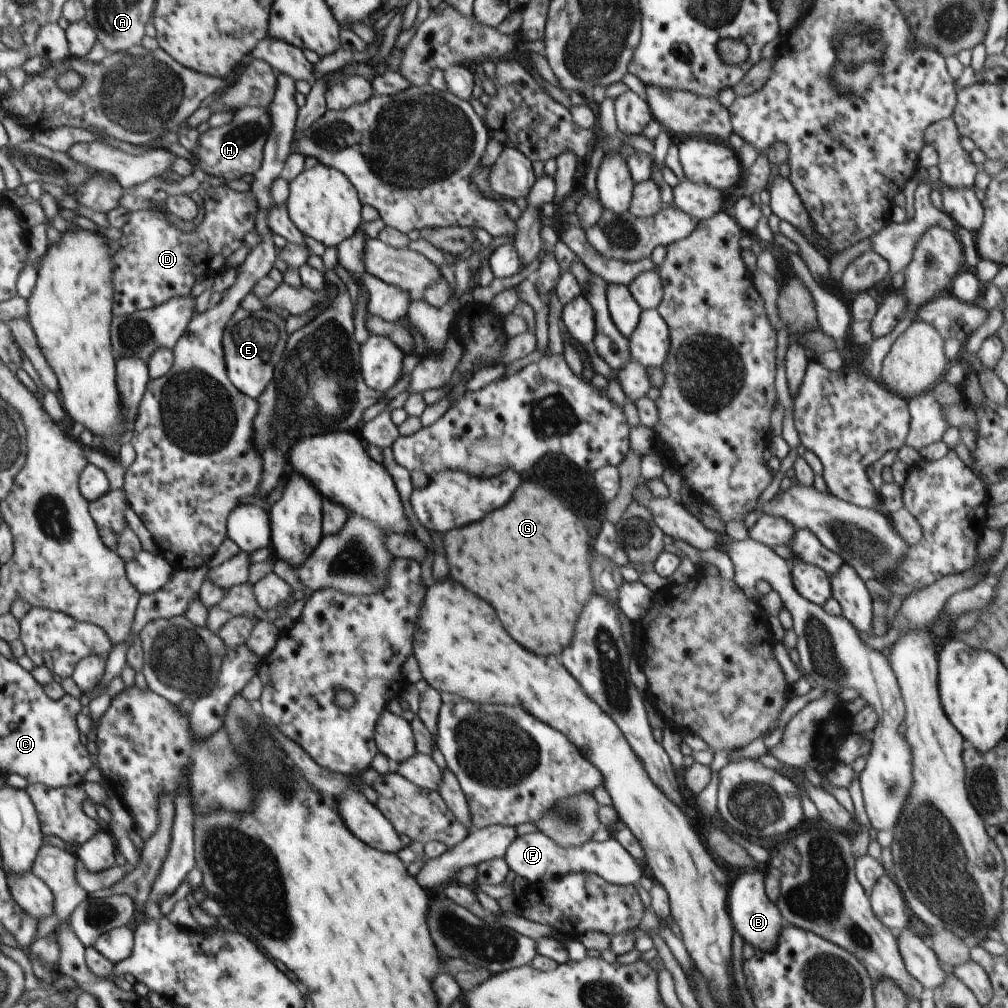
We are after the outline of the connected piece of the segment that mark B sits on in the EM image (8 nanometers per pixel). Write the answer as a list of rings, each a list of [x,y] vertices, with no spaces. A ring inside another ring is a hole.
[[[750,869],[752,872],[742,874],[736,884],[730,890],[728,898],[728,910],[730,918],[738,930],[738,934],[752,946],[756,951],[771,953],[782,941],[780,933],[783,932],[785,920],[781,912],[776,908],[765,891],[765,872],[764,870]],[[758,870],[758,872],[756,872]]]

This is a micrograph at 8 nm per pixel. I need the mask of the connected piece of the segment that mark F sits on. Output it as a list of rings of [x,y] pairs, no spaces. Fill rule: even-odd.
[[[540,831],[518,835],[506,849],[504,861],[518,876],[529,882],[538,882],[542,876],[564,876],[566,873],[584,871],[599,874],[604,880],[615,885],[637,886],[640,877],[647,874],[614,838],[603,842],[590,840],[580,847],[562,848]]]

